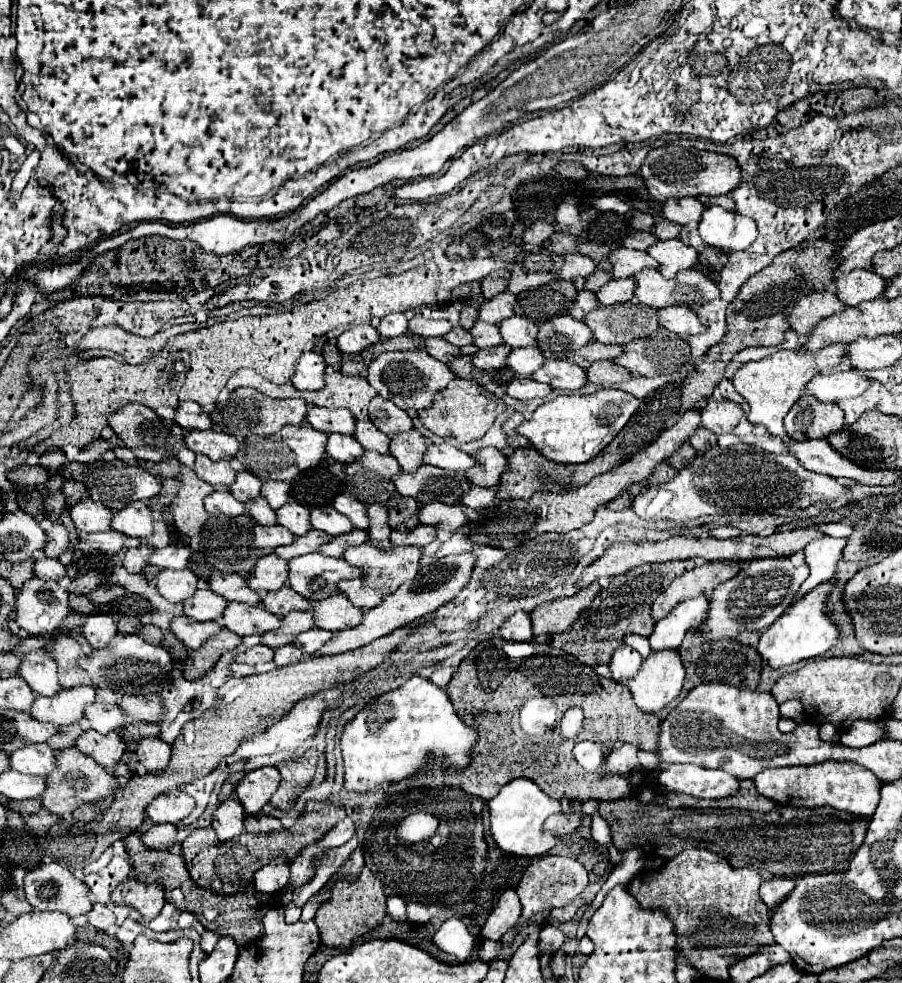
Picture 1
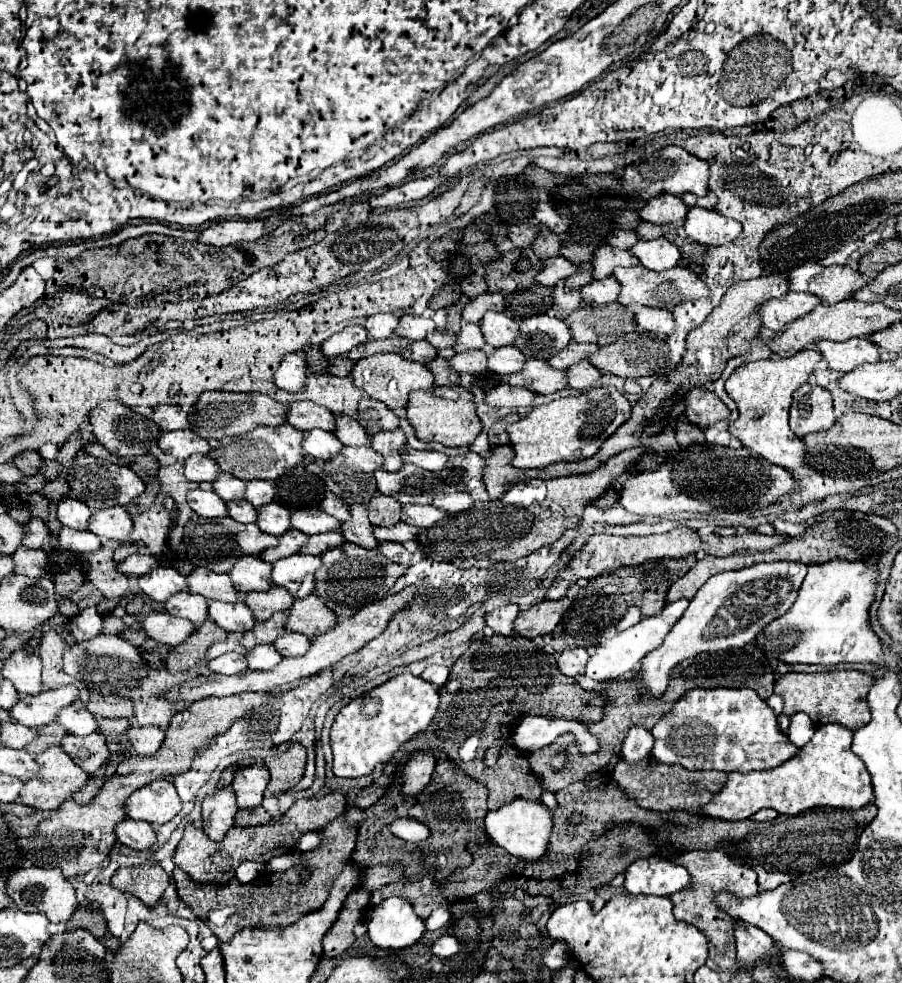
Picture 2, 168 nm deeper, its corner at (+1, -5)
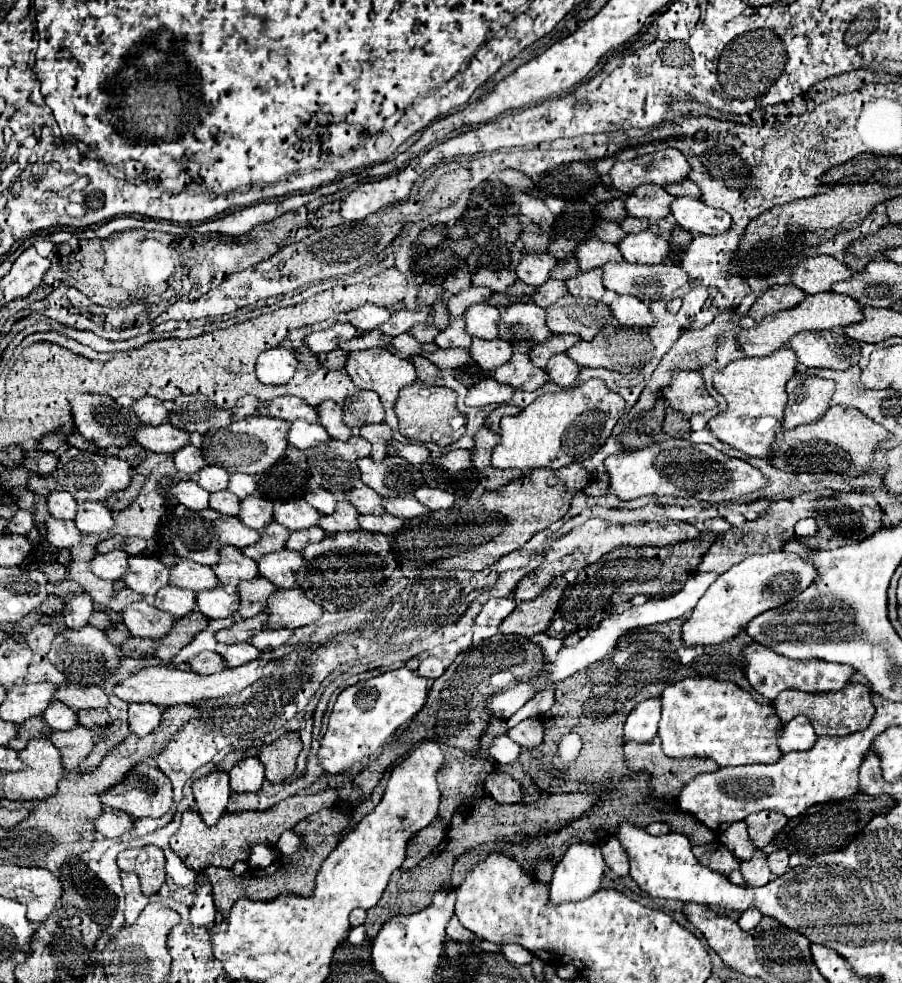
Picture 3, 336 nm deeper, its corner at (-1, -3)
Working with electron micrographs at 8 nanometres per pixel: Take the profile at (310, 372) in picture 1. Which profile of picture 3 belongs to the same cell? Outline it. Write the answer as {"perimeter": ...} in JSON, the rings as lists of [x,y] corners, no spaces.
{"perimeter":[[[273,348],[257,360],[257,378],[263,384],[287,384],[297,370],[295,352],[289,348]]]}

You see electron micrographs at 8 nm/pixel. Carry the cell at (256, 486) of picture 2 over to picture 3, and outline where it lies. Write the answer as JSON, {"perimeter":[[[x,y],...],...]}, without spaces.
{"perimeter":[[[231,474],[229,480],[229,490],[233,494],[237,494],[241,500],[245,500],[247,496],[251,496],[257,490],[257,482],[253,476],[249,474]]]}

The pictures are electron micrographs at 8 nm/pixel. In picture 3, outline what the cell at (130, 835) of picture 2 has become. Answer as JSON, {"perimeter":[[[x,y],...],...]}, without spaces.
{"perimeter":[[[105,808],[105,812],[97,818],[95,830],[105,838],[121,838],[123,834],[133,830],[133,818],[127,816],[125,812]]]}

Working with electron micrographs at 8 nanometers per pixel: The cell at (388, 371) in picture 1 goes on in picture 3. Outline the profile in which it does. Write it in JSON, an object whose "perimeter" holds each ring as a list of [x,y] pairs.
{"perimeter":[[[371,348],[371,350],[361,350],[361,352],[349,354],[345,370],[347,370],[347,374],[351,376],[351,380],[353,380],[353,384],[357,388],[373,390],[373,392],[379,394],[379,398],[381,398],[381,402],[385,406],[385,412],[387,412],[387,408],[395,406],[399,390],[405,388],[405,386],[415,384],[415,380],[417,380],[415,366],[409,360],[403,360],[403,358],[391,354],[385,348]]]}

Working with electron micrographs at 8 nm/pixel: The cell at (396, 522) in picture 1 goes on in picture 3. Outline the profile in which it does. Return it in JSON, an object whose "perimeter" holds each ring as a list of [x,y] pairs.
{"perimeter":[[[369,486],[355,488],[353,492],[347,494],[347,500],[351,504],[355,504],[355,508],[359,510],[359,514],[373,514],[373,516],[385,514],[383,498],[377,492],[373,492]]]}

